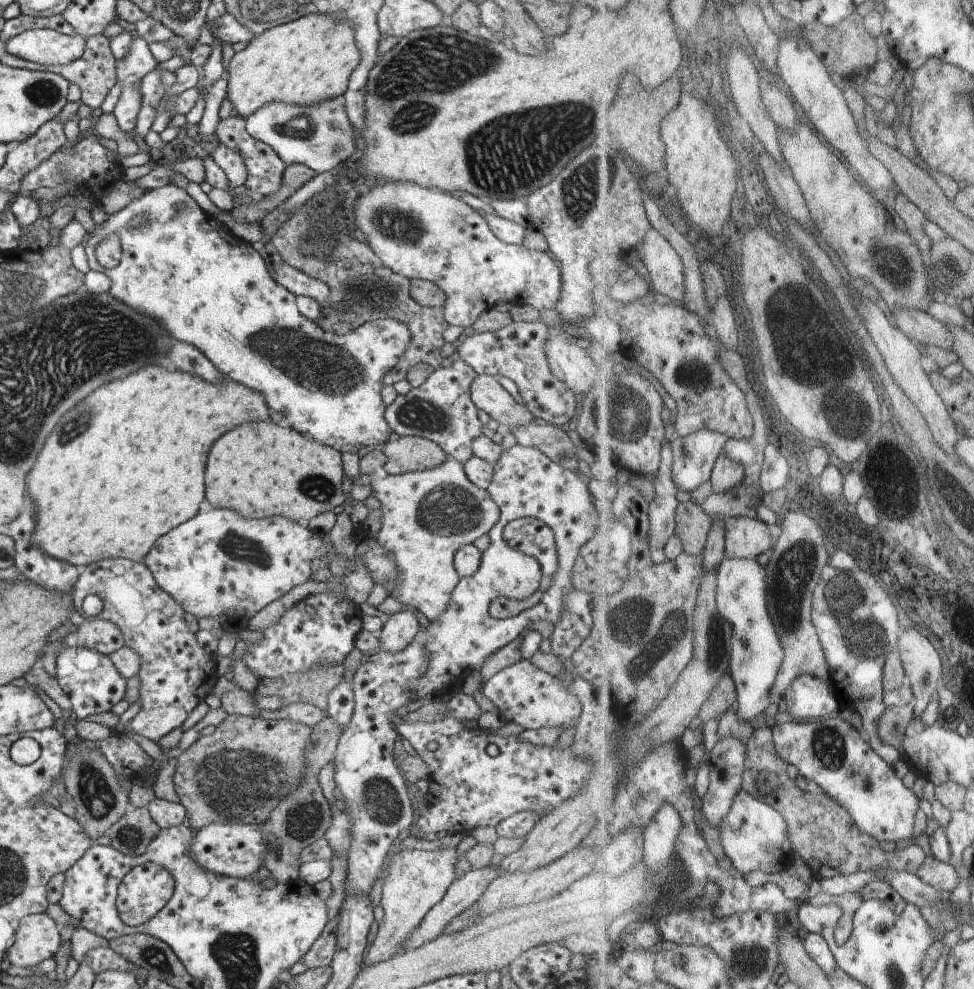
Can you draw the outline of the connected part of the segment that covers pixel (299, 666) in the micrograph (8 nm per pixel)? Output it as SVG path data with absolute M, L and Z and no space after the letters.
M326 593L308 595L289 609L277 624L262 630L264 638L258 644L247 643L243 661L260 681L263 678L275 681L276 677L308 670L312 665L324 668L320 666L322 662L342 664L355 648L355 638L363 628L361 618L359 607L348 600Z

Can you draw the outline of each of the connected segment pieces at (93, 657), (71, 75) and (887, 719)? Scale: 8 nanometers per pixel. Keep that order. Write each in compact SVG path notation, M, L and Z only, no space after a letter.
M84 646L68 647L58 654L55 679L68 695L71 710L78 720L110 711L125 698L127 689L127 678L118 672L111 658Z
M95 34L85 40L82 56L56 69L69 83L79 86L80 98L86 106L98 108L109 90L118 84L117 60L111 49L110 39Z
M916 704L888 707L887 713L881 722L881 735L887 743L892 743L898 748L904 740L907 730L918 714Z

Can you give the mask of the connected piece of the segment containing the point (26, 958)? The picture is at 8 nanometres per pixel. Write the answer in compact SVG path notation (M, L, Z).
M46 913L28 915L20 921L15 930L13 945L8 950L10 962L18 968L35 967L39 962L52 959L61 942L60 926Z

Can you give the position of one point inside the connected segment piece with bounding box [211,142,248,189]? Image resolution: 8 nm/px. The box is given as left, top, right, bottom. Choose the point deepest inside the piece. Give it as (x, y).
(231, 162)

